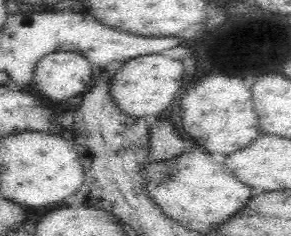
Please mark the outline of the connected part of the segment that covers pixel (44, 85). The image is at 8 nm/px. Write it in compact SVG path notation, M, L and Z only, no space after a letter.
M73 51L45 55L34 66L33 85L40 98L64 110L85 94L94 81L91 63Z

